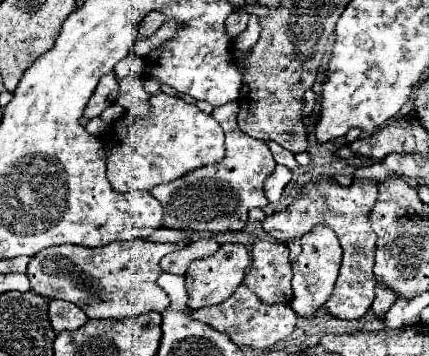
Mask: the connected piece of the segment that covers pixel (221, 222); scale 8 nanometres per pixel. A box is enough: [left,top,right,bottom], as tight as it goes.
[150,102,274,232]

